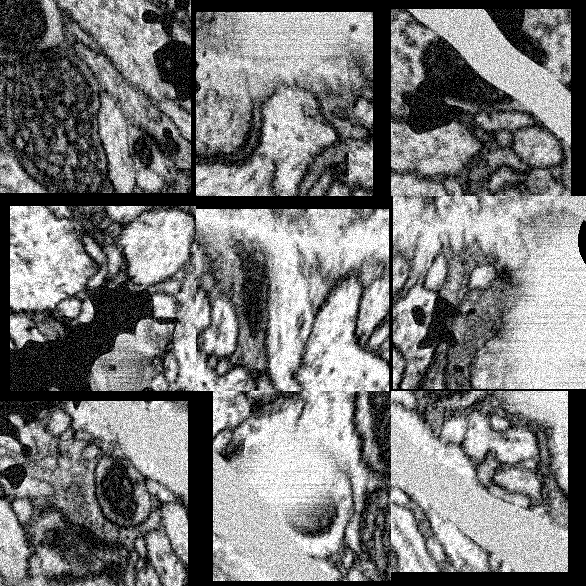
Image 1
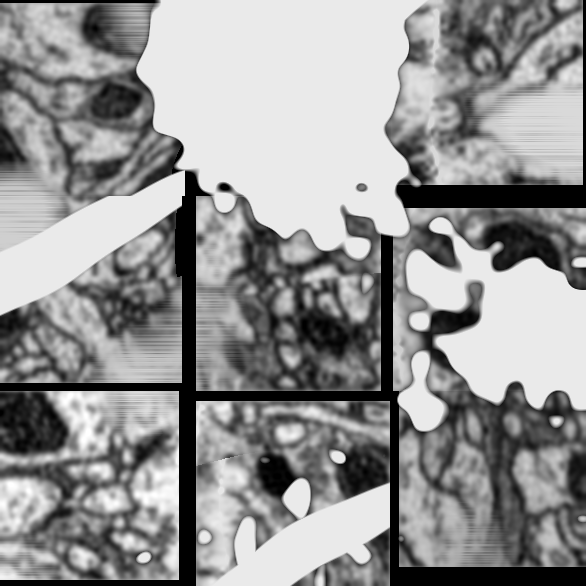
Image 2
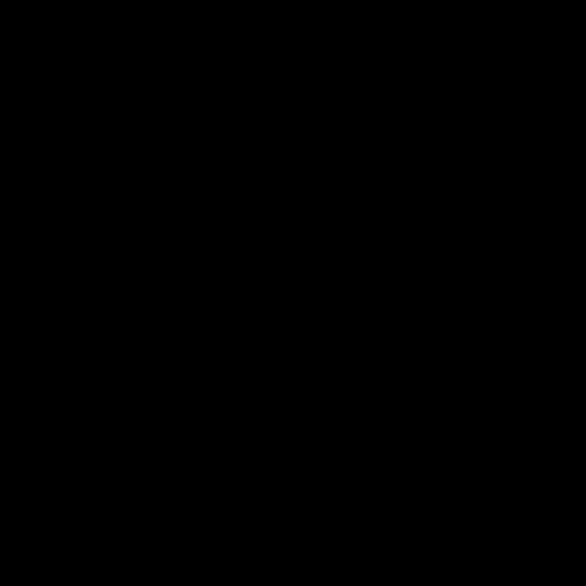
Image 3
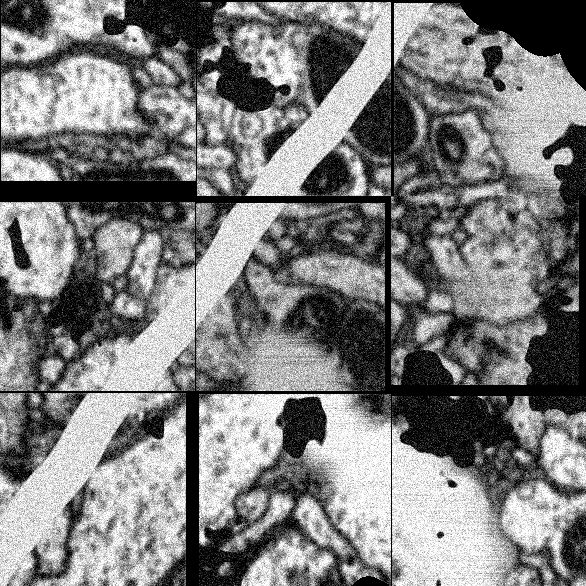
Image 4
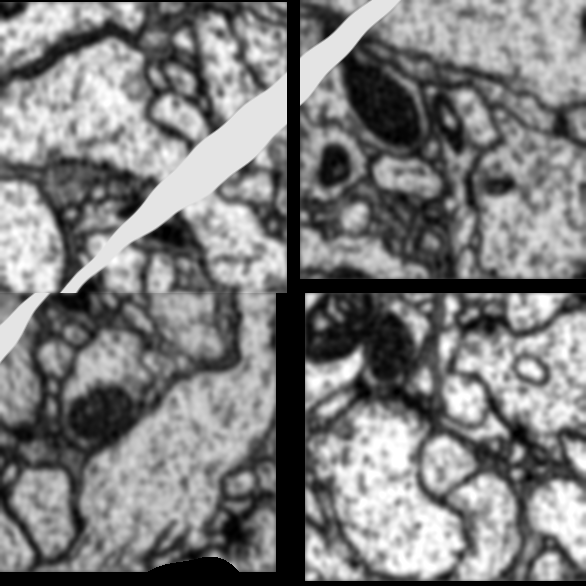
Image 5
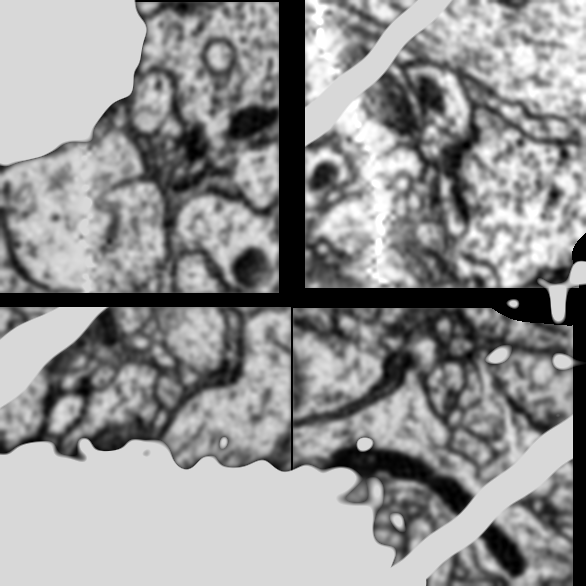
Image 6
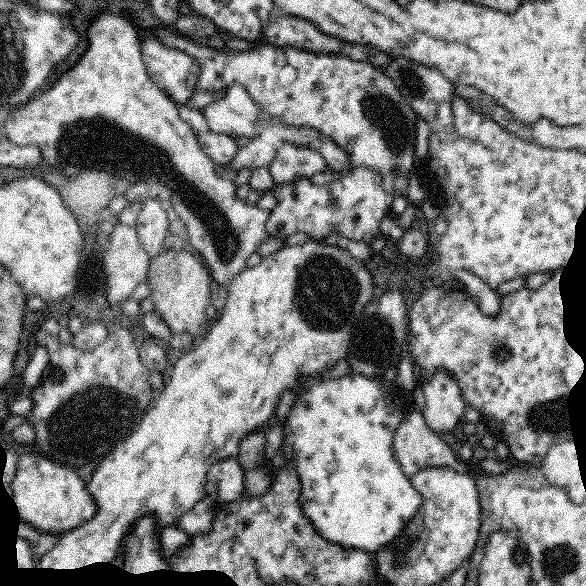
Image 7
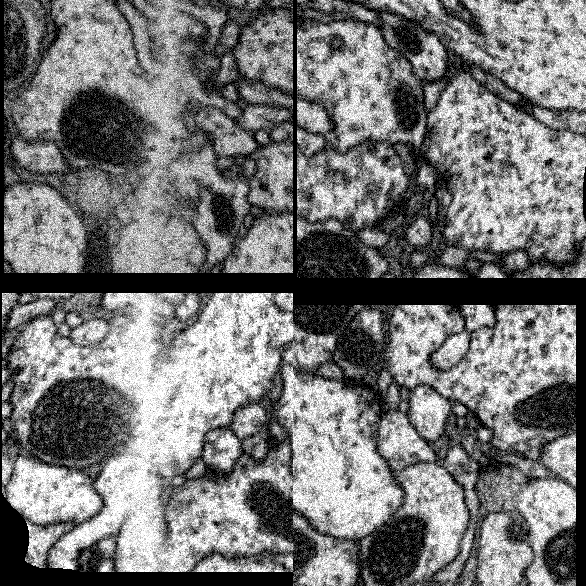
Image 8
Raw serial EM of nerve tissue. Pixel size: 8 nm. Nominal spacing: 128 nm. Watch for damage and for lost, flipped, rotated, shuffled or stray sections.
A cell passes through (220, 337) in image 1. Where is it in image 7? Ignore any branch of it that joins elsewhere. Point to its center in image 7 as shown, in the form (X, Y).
(225, 482)

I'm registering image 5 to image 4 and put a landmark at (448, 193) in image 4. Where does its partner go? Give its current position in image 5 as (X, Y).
(455, 182)

